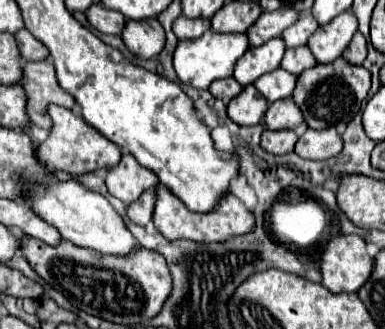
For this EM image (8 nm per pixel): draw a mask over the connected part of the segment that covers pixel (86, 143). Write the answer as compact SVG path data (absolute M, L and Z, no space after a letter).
M50 105L48 113L54 121L54 127L50 131L50 137L38 145L38 157L52 169L60 171L70 171L72 175L82 175L82 173L92 173L94 169L110 169L114 167L116 161L120 161L122 151L114 143L110 143L104 135L100 135L94 127L84 123L80 115L76 115L70 109L64 109L60 105Z

